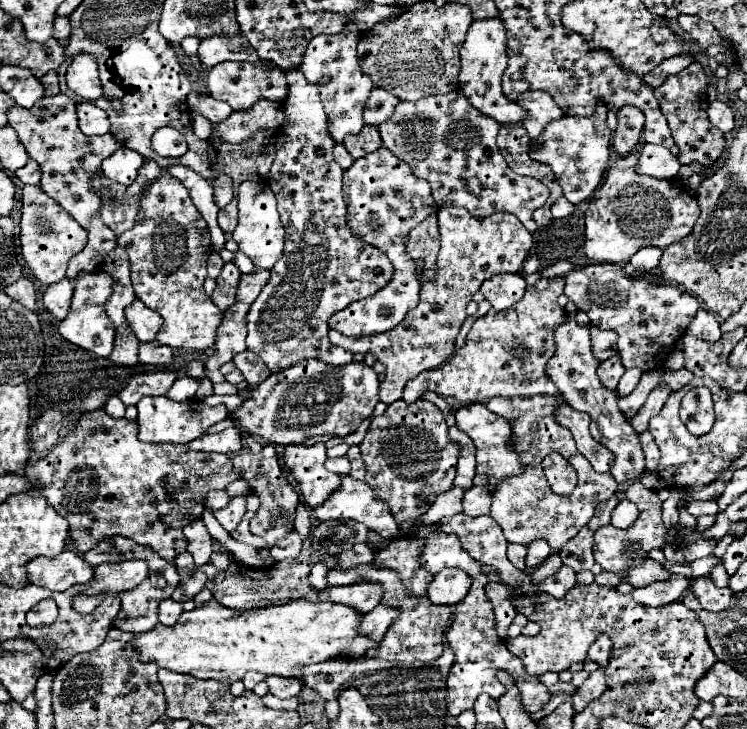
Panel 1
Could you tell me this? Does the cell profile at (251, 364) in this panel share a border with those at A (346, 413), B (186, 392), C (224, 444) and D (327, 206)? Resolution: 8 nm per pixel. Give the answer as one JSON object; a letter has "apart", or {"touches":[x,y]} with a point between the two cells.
{"A":{"touches":[265,380]},"B":"apart","C":"apart","D":{"touches":[261,359]}}

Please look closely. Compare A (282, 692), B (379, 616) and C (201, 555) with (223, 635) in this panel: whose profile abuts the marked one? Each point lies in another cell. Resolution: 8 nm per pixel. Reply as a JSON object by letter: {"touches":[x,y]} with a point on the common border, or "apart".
{"A":{"touches":[280,676]},"B":{"touches":[364,635]},"C":"apart"}

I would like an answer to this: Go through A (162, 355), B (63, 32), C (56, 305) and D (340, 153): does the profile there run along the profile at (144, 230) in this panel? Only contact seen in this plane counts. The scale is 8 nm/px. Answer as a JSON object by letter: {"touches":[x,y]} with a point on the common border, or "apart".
{"A":{"touches":[164,344]},"B":"apart","C":"apart","D":"apart"}

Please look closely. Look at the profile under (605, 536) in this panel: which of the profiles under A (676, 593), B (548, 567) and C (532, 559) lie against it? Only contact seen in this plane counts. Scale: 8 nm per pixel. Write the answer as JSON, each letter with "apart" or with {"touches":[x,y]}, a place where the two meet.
{"A":{"touches":[654,582]},"B":"apart","C":"apart"}

